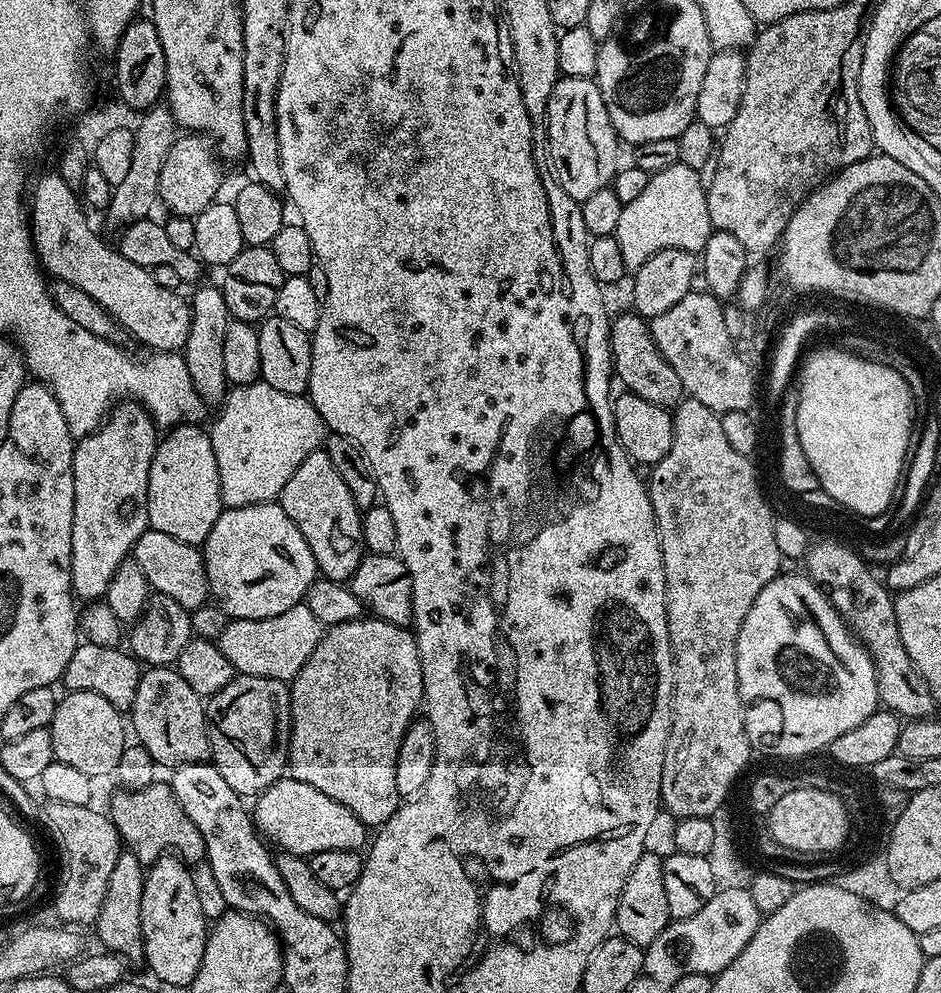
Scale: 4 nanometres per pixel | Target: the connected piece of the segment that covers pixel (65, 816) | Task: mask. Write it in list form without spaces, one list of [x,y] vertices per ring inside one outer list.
[[[49,800],[43,805],[42,819],[43,818],[45,830],[52,835],[52,840],[56,843],[57,850],[60,851],[60,881],[57,882],[56,886],[54,884],[54,896],[56,892],[56,904],[54,904],[55,915],[59,917],[60,920],[61,918],[64,919],[61,921],[68,926],[80,926],[76,924],[88,924],[88,926],[95,925],[98,914],[102,910],[102,902],[106,898],[106,886],[110,882],[110,873],[114,871],[114,862],[118,862],[118,858],[122,851],[122,841],[118,834],[118,830],[114,826],[112,817],[105,813],[103,816],[103,814],[96,809],[96,806],[70,806],[66,802],[54,802],[53,800]]]

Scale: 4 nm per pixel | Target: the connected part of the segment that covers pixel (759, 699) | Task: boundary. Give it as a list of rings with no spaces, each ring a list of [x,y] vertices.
[[[781,574],[762,586],[758,598],[754,598],[754,606],[750,606],[750,614],[742,622],[742,630],[738,630],[736,673],[748,742],[757,753],[769,752],[772,756],[823,753],[834,738],[860,726],[878,711],[880,704],[871,654],[848,631],[844,619],[829,602],[827,592],[804,574]]]

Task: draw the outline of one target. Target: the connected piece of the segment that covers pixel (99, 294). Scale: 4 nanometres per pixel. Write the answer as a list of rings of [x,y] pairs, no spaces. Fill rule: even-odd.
[[[59,174],[40,176],[34,184],[35,180],[30,188],[32,245],[45,273],[90,294],[129,337],[141,340],[148,350],[180,352],[190,334],[189,301],[185,297],[183,300],[177,289],[158,286],[149,269],[130,262],[115,247],[104,244],[103,238],[88,225],[89,213],[82,207],[81,197],[62,182]]]

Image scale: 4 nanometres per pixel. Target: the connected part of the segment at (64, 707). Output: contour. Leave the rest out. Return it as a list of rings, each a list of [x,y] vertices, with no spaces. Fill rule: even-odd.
[[[68,692],[54,710],[52,719],[51,730],[56,759],[66,762],[66,766],[82,770],[82,774],[93,778],[111,777],[126,747],[126,739],[124,740],[126,720],[120,716],[123,716],[121,709],[106,702],[102,694]]]

